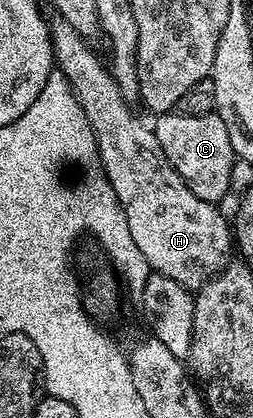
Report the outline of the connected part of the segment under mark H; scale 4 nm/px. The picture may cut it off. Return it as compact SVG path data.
M61 19L55 20L51 26L51 39L53 41L54 61L57 70L61 71L65 78L69 81L70 87L74 90L74 95L81 103L81 107L85 110L85 116L88 117L89 124L92 125L93 135L96 137L98 152L101 155L102 167L105 169L106 176L109 177L109 183L113 187L113 191L117 195L117 199L121 201L122 208L124 208L124 215L128 217L128 229L132 232L132 241L136 241L136 249L140 249L140 253L144 253L144 257L148 261L151 272L163 275L164 277L172 277L172 281L176 281L180 285L191 289L202 287L214 275L219 275L220 272L226 268L226 264L231 262L232 259L232 227L224 216L218 212L219 208L210 202L204 201L202 198L197 197L196 193L192 193L188 189L183 178L176 173L175 167L170 161L166 153L164 153L160 146L157 132L150 126L144 125L130 109L131 104L120 93L119 86L116 85L115 79L112 77L109 68L98 59L97 55L89 48L91 47L87 40L82 38L82 35L76 33L76 29L72 25Z

